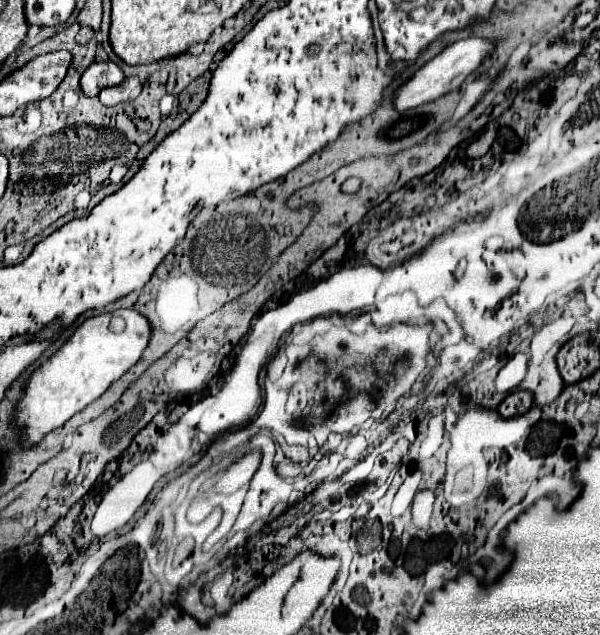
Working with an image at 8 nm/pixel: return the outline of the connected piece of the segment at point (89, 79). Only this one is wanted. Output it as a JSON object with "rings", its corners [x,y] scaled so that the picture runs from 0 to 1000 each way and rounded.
{"rings":[[[158,98],[135,120],[135,139],[142,151],[165,151],[172,139],[195,135],[208,126],[202,107],[188,98]]]}

